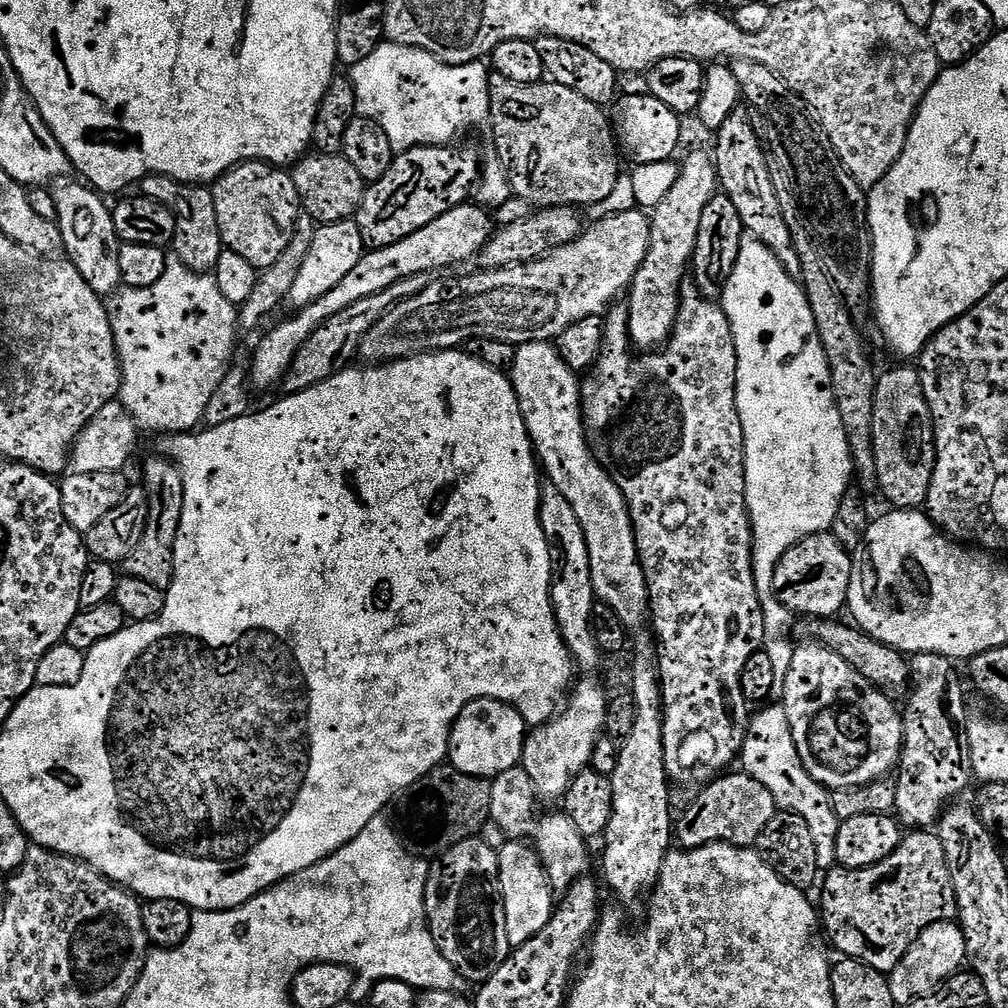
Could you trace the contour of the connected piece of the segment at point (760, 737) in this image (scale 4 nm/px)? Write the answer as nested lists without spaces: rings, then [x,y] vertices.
[[[782,706],[764,708],[748,721],[748,733],[738,757],[743,771],[754,777],[770,794],[774,794],[777,809],[798,814],[798,818],[806,818],[806,826],[810,826],[810,834],[814,838],[814,846],[818,854],[818,866],[821,870],[837,867],[836,843],[840,819],[834,814],[832,792],[825,788],[802,766],[802,758],[798,754],[798,746],[794,746],[794,734],[790,730],[790,718],[786,718],[786,710]]]

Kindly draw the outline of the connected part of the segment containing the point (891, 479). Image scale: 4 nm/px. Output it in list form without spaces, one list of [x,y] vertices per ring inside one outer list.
[[[919,367],[892,368],[879,373],[874,390],[872,445],[879,491],[896,510],[920,510],[927,505],[936,440],[932,437],[932,415],[922,390]]]

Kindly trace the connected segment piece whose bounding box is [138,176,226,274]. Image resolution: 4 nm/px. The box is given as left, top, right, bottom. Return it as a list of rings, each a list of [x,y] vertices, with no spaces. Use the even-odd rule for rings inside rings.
[[[145,176],[138,184],[139,191],[157,200],[162,206],[172,211],[176,219],[176,233],[170,245],[175,259],[181,260],[190,270],[212,274],[216,271],[218,258],[226,251],[220,231],[218,230],[218,214],[214,214],[214,198],[208,186],[182,184],[168,176]]]

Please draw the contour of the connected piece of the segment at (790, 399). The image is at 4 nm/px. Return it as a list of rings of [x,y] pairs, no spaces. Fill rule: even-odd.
[[[745,234],[741,238],[737,264],[724,284],[722,307],[732,327],[734,346],[739,352],[736,357],[736,409],[738,418],[742,422],[744,435],[744,497],[748,507],[748,520],[752,524],[752,563],[764,564],[768,572],[774,572],[782,554],[786,554],[786,550],[790,550],[795,544],[816,532],[827,532],[831,529],[834,514],[838,514],[838,506],[854,480],[852,455],[846,438],[846,430],[842,426],[842,414],[838,414],[838,406],[834,398],[832,368],[828,365],[828,357],[824,355],[824,347],[816,329],[814,314],[810,310],[810,302],[806,298],[801,281],[791,277],[783,268],[782,262],[754,236]]]

